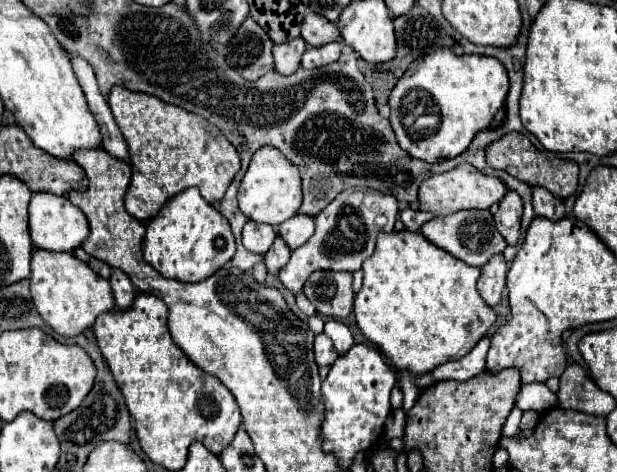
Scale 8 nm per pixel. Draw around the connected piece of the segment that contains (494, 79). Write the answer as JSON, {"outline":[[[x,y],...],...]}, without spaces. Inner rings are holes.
{"outline":[[[439,49],[417,59],[389,95],[391,127],[397,143],[415,159],[439,163],[461,155],[473,137],[487,129],[503,107],[509,91],[505,67],[493,57],[457,57],[451,49]]]}

